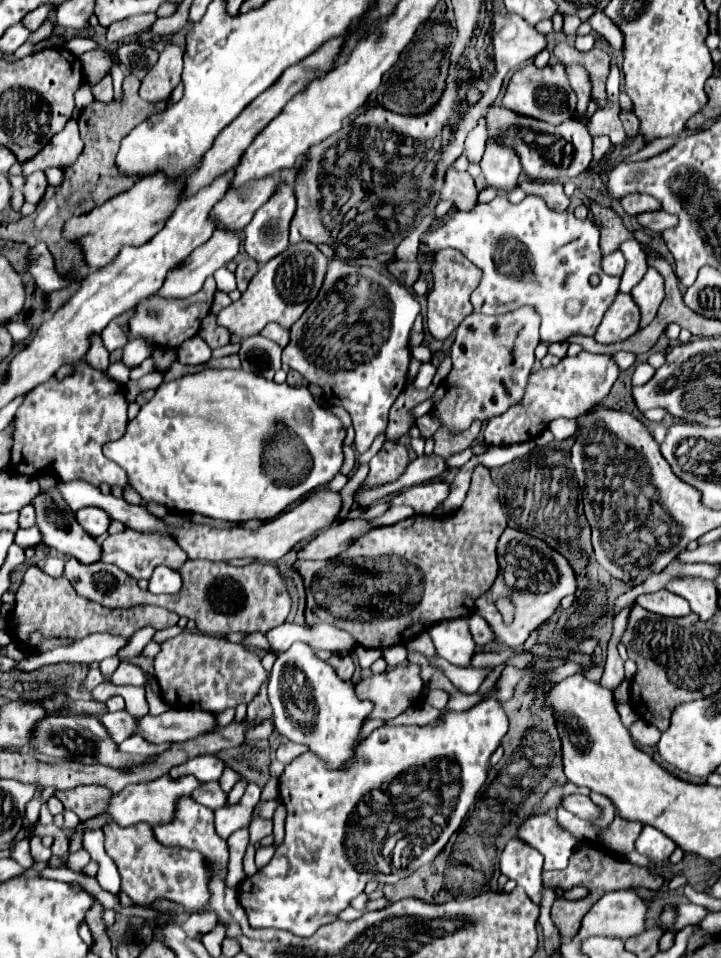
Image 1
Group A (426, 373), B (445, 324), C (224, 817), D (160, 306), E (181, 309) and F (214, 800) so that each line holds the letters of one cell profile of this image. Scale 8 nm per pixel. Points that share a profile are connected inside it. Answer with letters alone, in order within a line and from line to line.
A
B
C
D E
F

